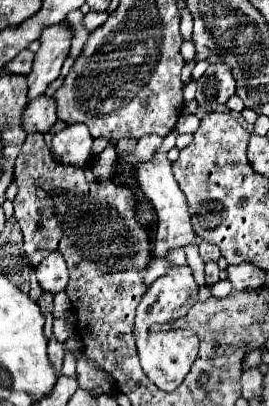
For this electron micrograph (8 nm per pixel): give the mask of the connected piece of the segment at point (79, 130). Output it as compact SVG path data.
M74 123L54 135L52 153L62 165L84 169L92 163L92 143L94 137L90 135L88 127L82 123Z

